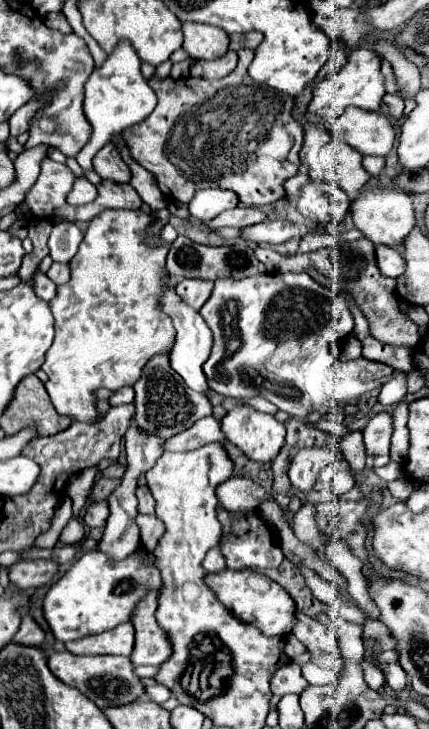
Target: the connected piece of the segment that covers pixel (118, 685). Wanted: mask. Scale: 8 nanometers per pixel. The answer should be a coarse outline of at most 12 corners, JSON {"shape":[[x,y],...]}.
{"shape":[[51,653],[51,673],[99,709],[143,697],[127,657]]}

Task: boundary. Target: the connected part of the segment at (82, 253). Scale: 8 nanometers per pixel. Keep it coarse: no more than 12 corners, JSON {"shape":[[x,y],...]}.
{"shape":[[149,215],[89,223],[49,303],[41,369],[59,415],[169,353],[157,305],[167,249]]}

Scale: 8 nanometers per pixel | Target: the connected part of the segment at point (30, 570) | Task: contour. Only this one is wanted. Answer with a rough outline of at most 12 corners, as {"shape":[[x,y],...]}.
{"shape":[[21,561],[11,565],[9,583],[39,587],[57,573],[55,561]]}

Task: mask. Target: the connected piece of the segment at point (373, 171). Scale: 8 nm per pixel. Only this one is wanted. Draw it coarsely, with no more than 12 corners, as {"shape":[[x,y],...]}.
{"shape":[[363,157],[363,167],[369,175],[379,175],[383,169],[383,157]]}

